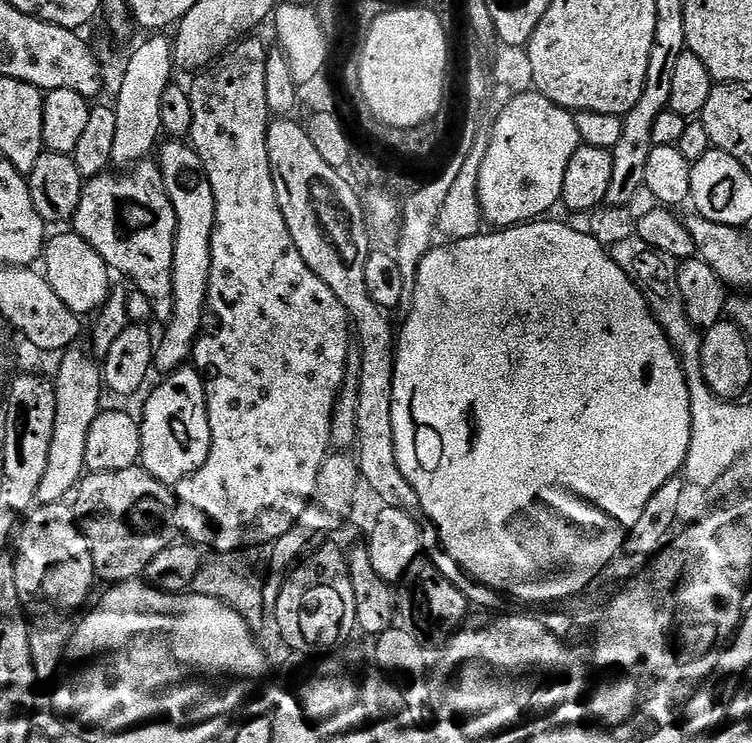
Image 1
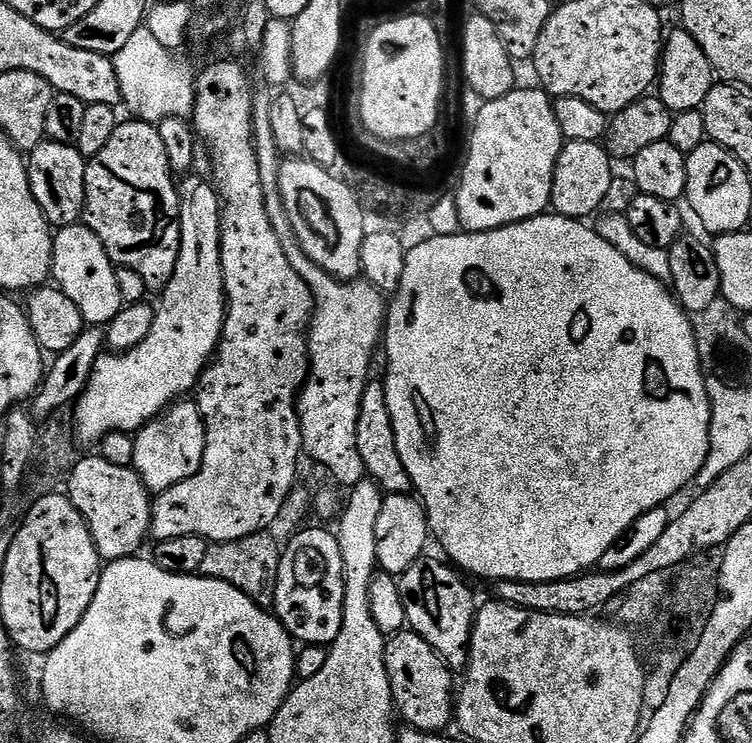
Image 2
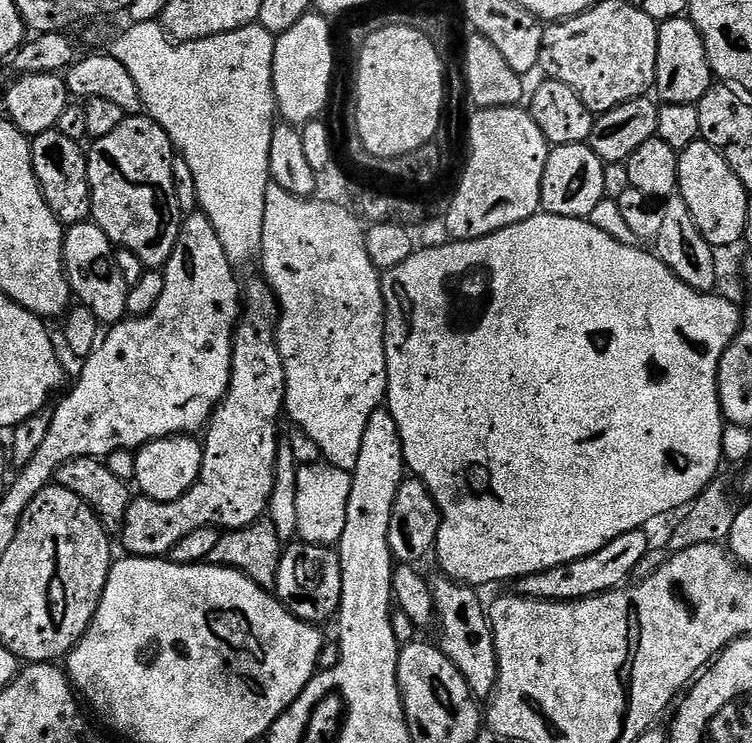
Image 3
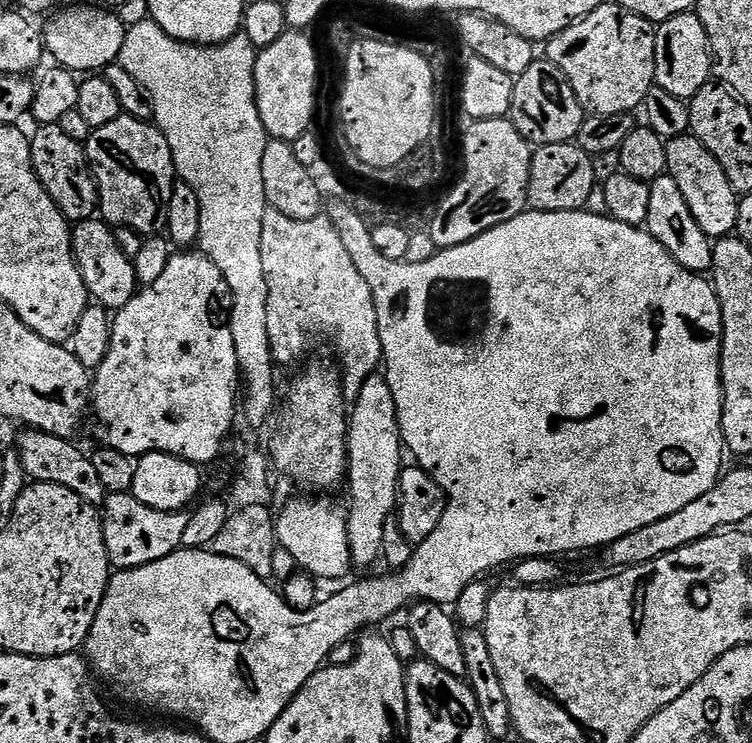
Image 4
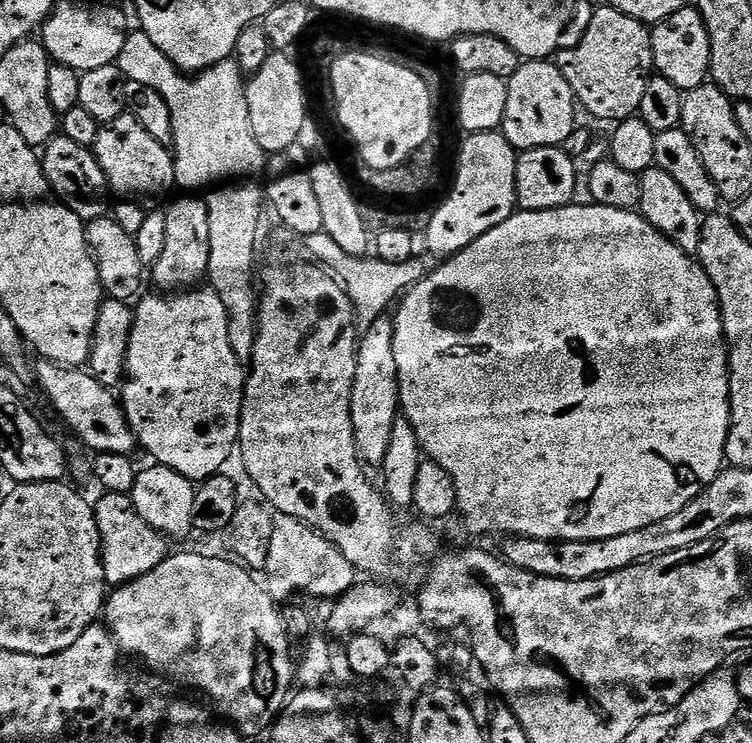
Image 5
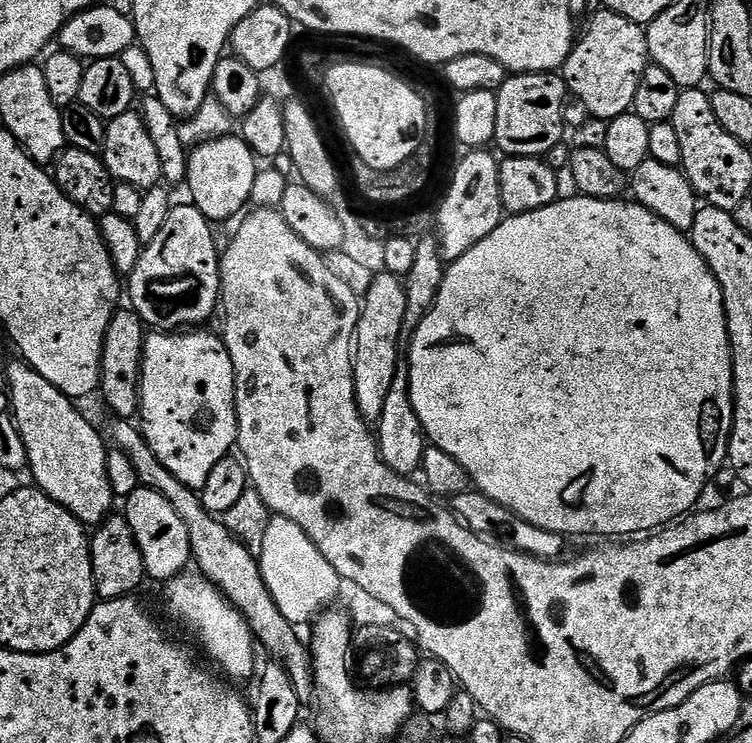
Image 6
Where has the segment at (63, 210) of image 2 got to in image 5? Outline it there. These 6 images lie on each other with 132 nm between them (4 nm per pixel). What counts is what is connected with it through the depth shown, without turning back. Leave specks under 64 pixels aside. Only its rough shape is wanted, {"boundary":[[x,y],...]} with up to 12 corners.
{"boundary":[[58,134],[44,145],[51,195],[80,220],[109,211],[92,148]]}

